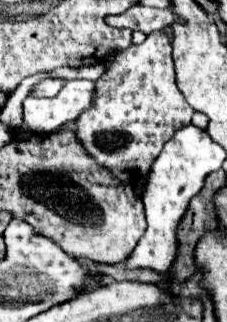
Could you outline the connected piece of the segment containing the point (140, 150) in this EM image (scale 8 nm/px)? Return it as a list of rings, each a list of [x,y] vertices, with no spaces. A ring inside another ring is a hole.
[[[152,32],[142,44],[120,52],[116,62],[96,80],[92,108],[76,120],[74,132],[80,144],[98,164],[110,168],[110,174],[120,182],[144,178],[162,152],[164,142],[178,128],[190,124],[192,108],[176,86],[170,54],[170,38],[164,32]]]

